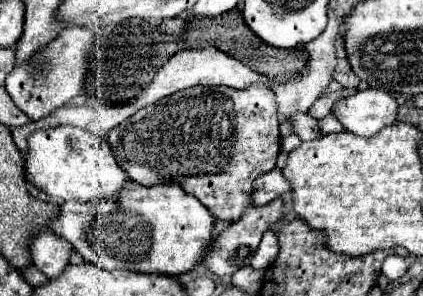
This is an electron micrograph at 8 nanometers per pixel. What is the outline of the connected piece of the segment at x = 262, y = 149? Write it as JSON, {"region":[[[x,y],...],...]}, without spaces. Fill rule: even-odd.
{"region":[[[253,84],[245,90],[193,86],[179,90],[115,126],[107,142],[131,182],[143,186],[177,184],[193,194],[215,218],[235,222],[251,200],[253,180],[275,168],[279,120],[273,92]]]}

